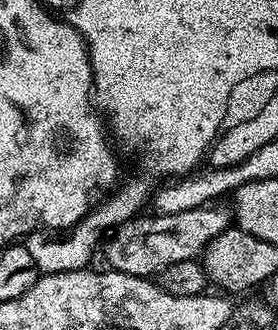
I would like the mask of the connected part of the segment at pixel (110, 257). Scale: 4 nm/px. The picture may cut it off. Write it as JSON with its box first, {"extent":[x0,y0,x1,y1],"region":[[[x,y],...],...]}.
{"extent":[104,205,231,277],"region":[[[206,205],[174,215],[148,213],[127,220],[104,240],[106,264],[119,273],[157,277],[178,261],[197,259],[206,245],[231,225],[230,208],[221,206],[225,205]]]}

